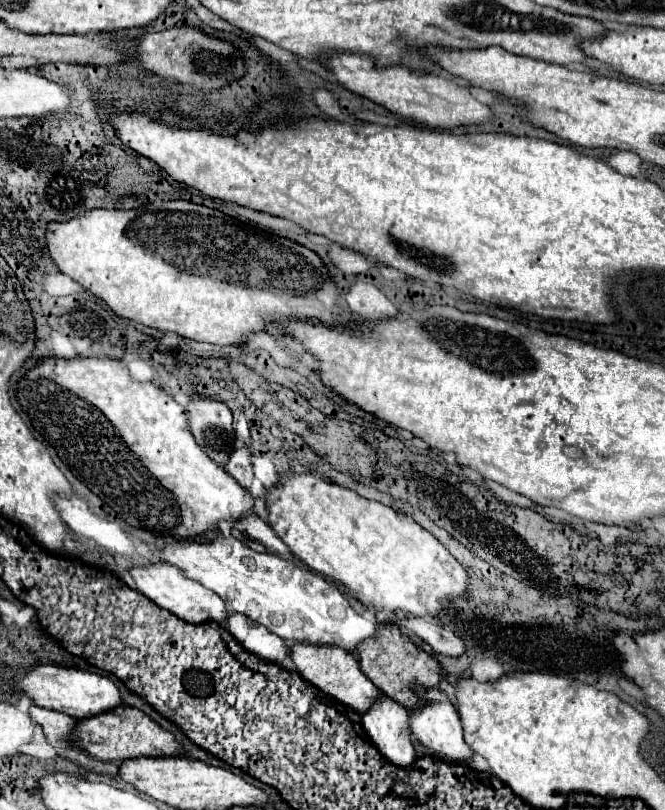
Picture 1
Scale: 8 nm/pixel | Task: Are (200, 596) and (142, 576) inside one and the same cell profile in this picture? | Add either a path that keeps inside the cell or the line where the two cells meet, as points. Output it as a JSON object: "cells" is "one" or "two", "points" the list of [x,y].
{"cells":"one","points":[[169,592]]}

